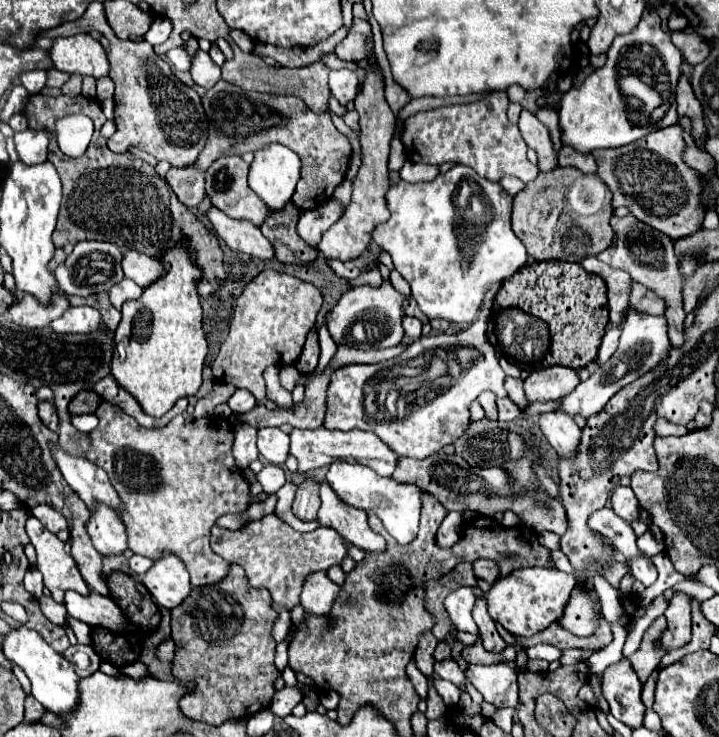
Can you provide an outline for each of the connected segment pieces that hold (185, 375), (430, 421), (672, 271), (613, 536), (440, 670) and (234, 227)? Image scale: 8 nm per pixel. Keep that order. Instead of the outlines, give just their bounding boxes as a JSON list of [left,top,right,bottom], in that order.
[[111,238,207,418],[325,310,505,458],[597,216,685,348],[589,504,639,558],[435,658,465,686],[207,208,275,258]]

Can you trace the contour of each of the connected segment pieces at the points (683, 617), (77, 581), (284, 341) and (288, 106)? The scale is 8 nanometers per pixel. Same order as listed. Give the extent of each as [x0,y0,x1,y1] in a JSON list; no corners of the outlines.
[[659,592,691,652],[27,518,91,604],[211,270,323,400],[195,80,351,210]]

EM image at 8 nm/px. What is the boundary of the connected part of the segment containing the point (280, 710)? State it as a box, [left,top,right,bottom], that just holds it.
[269,686,303,718]

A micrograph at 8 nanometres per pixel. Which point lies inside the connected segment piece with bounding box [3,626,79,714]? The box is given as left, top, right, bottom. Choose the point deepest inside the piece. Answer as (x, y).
(55, 684)

